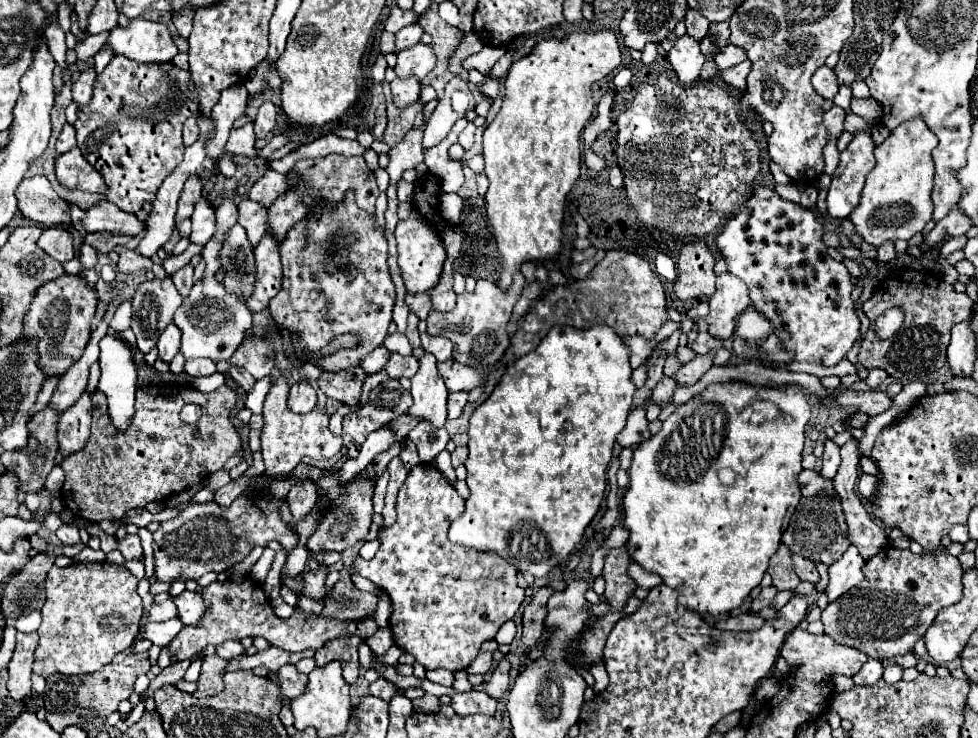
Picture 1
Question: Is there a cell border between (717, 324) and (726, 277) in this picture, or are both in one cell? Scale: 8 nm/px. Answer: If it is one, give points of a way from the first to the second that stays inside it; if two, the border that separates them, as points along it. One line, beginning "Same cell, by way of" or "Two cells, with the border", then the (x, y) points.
Same cell, by way of (724, 318)

